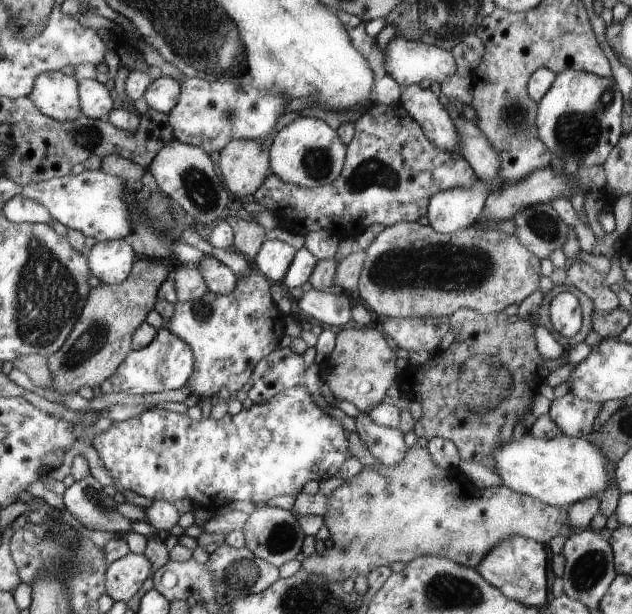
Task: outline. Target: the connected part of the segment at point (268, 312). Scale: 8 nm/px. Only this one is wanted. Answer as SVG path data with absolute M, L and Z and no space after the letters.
M251 264L247 275L244 277L237 282L234 290L225 295L207 291L199 299L187 300L186 302L177 301L174 307L174 316L165 326L171 333L188 342L192 348L196 360L195 375L191 377L191 380L185 386L190 385L193 387L190 395L198 397L197 404L200 407L207 399L217 396L223 387L228 387L232 394L245 387L245 383L249 381L256 369L256 365L277 348L280 339L285 335L285 323L290 320L290 317L284 314L271 298L269 288L272 284L264 274Z

